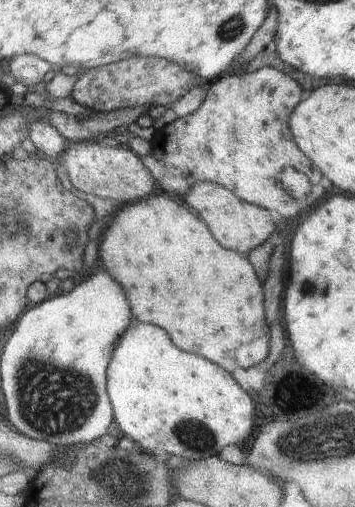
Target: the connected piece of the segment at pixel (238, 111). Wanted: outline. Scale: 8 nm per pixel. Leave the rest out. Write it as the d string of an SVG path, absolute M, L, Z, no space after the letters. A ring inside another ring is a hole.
M262 68L254 74L244 74L244 76L240 76L240 70L229 71L207 85L206 98L196 112L175 119L173 123L163 125L159 130L154 131L150 141L152 148L148 154L138 155L138 158L144 162L144 166L150 172L153 172L156 183L170 198L192 214L196 214L200 220L201 216L187 204L184 197L190 194L190 189L197 182L203 180L221 184L228 190L234 191L234 194L241 199L266 210L274 210L283 218L296 218L305 210L309 211L318 206L326 196L326 189L322 186L323 173L298 147L294 141L293 131L290 129L290 118L302 103L302 91L302 86L296 80L292 80L290 76L276 68ZM286 168L294 168L306 174L306 178L310 180L312 192L306 200L298 200L286 192L283 186Z

